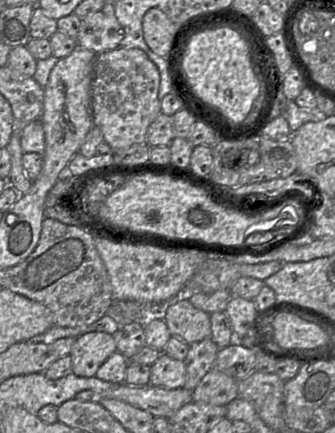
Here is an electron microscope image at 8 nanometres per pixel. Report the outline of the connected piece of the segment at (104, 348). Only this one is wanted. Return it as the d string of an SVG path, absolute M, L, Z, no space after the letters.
M94 331L80 335L69 354L72 373L78 377L94 377L99 367L116 351L112 334Z

